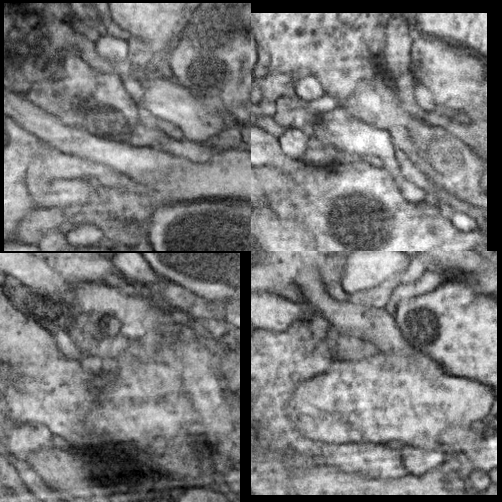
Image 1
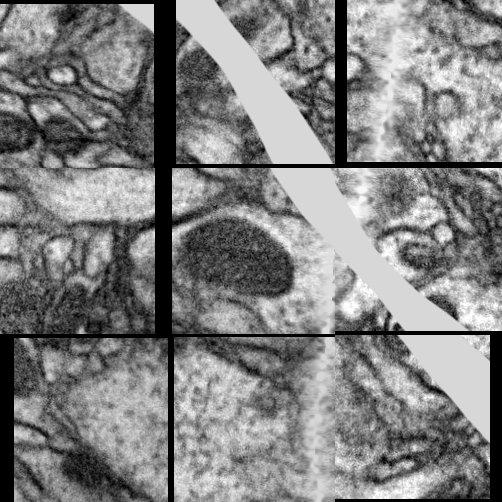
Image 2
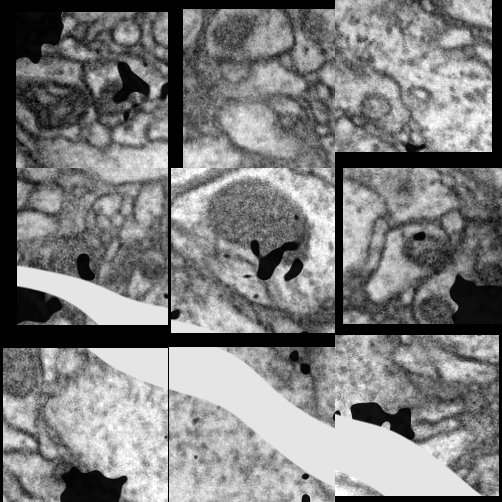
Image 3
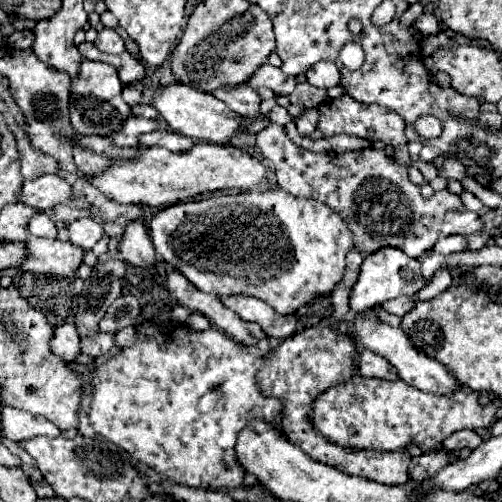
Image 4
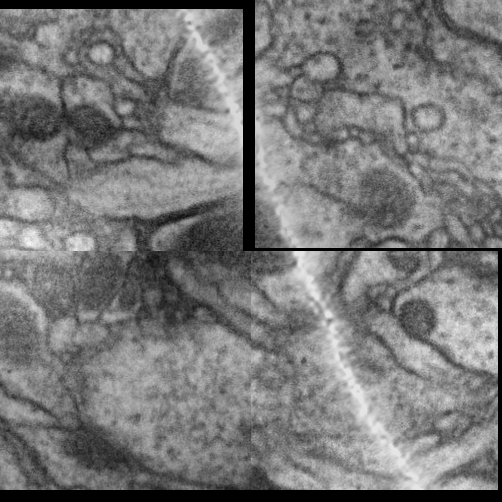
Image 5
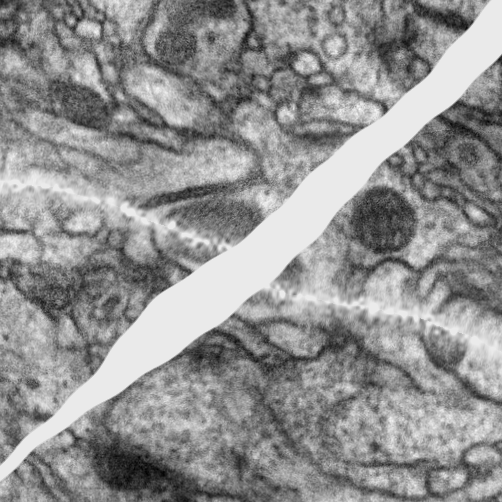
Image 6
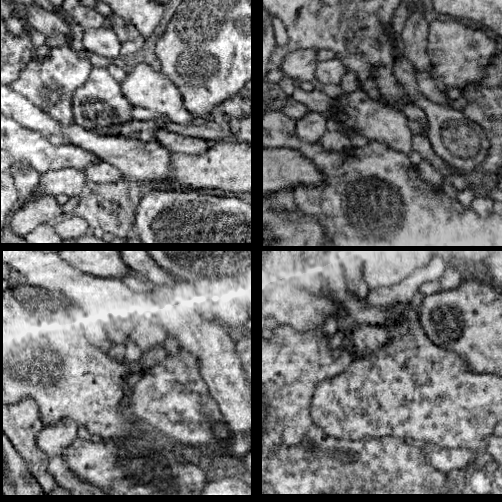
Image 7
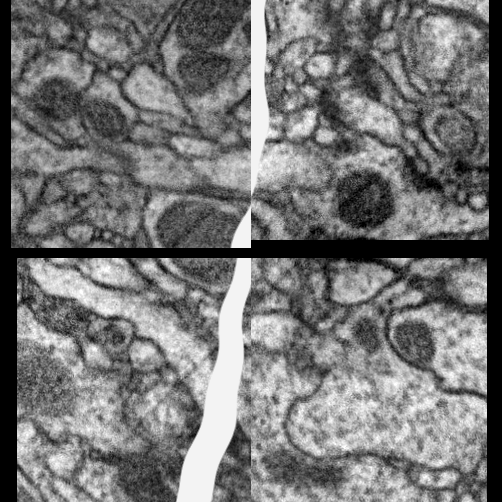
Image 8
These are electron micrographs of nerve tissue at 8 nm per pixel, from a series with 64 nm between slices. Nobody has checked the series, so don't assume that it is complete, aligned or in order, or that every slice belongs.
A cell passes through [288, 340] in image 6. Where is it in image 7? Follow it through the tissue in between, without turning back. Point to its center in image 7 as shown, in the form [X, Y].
[297, 309]

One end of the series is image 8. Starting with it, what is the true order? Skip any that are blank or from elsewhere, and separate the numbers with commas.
8, 7, 1, 6, 4, 5, 2, 3

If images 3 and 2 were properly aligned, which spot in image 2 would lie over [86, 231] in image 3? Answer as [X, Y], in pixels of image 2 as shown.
[33, 277]

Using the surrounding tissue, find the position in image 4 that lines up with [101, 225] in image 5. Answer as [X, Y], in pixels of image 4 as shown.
[107, 211]

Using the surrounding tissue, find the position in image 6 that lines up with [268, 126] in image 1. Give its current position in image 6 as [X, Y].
[264, 100]

